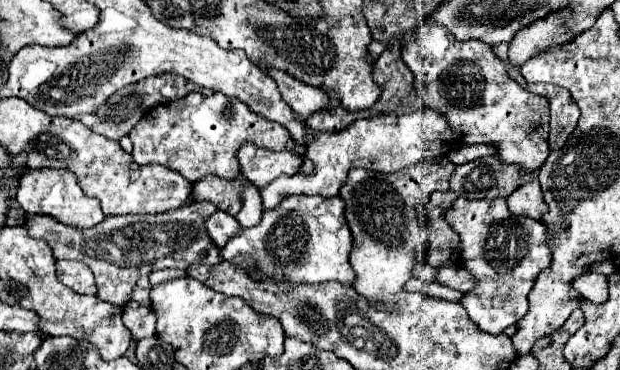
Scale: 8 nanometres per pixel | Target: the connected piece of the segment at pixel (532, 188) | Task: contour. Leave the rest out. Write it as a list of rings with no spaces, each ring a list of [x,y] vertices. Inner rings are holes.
[[[528,181],[524,185],[520,185],[510,197],[508,197],[508,209],[514,215],[524,215],[524,217],[532,217],[532,219],[540,219],[542,213],[546,211],[546,203],[542,199],[542,191],[540,191],[540,183]]]

